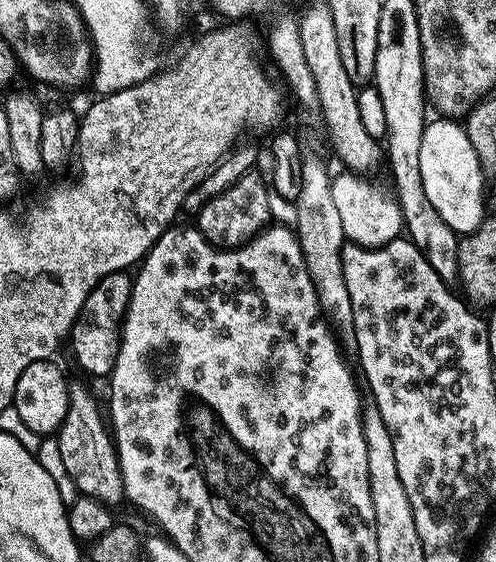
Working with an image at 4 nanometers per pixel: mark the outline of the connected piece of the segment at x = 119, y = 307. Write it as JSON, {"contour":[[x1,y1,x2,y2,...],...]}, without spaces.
{"contour":[[116,271,103,277,103,281,99,281,95,289,91,289,71,332,73,359,87,374,107,377,113,372,121,344,121,320,125,316,132,288,132,278,124,271]]}

